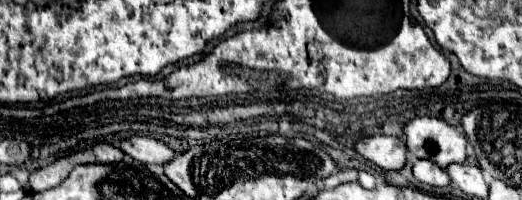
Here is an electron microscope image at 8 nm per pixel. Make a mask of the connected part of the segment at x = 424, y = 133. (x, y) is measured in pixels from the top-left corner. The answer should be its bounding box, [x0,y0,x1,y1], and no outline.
[404,116,468,168]

